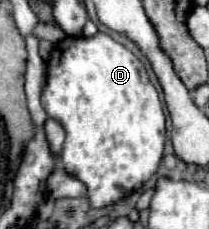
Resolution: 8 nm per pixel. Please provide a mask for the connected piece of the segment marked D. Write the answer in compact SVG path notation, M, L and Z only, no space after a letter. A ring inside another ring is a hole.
M109 35L63 39L55 45L41 105L63 125L67 137L61 163L71 177L85 183L93 209L123 201L157 173L165 145L165 115L157 89L143 63Z

